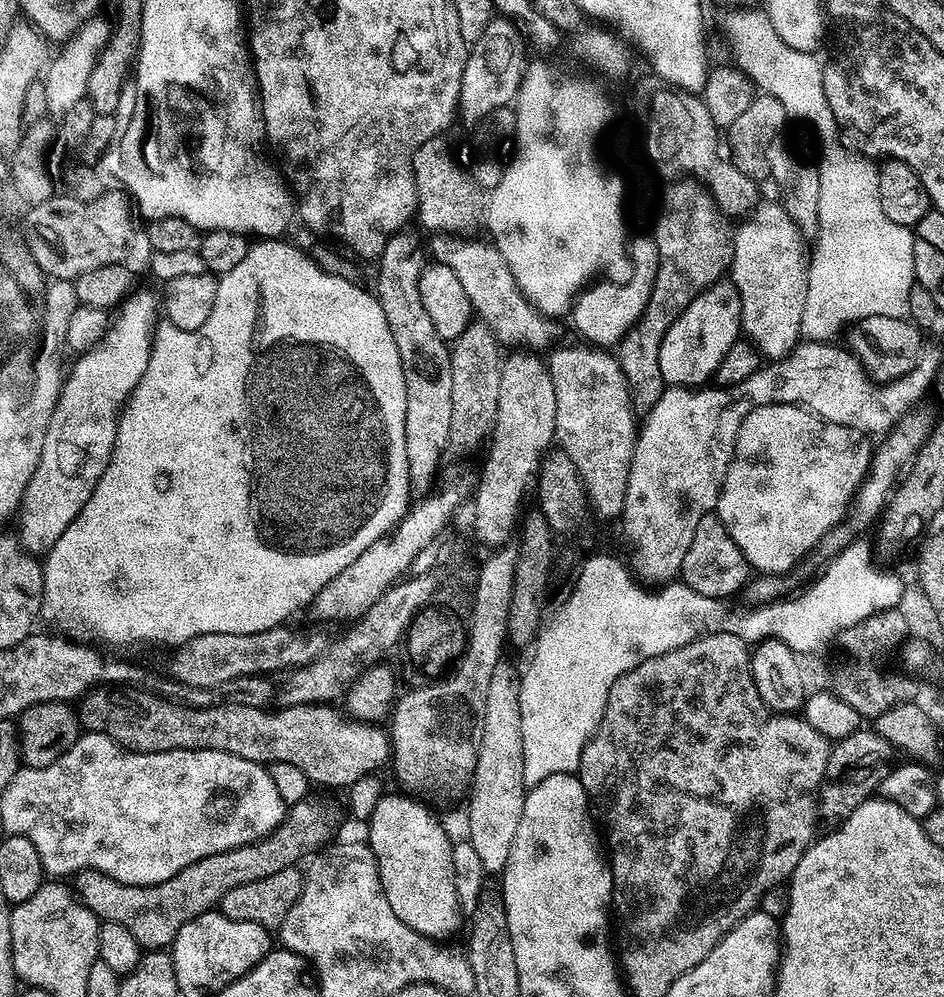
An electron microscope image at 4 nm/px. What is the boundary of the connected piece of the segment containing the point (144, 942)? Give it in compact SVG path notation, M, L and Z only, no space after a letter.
M307 799L291 805L285 811L283 822L273 832L253 844L243 844L222 854L210 854L210 858L202 858L178 870L178 874L166 878L166 882L123 884L102 870L87 868L75 873L74 895L100 921L109 920L126 926L141 949L167 949L186 922L213 911L234 886L246 886L246 882L258 882L258 878L270 878L270 874L278 874L278 870L299 865L300 859L311 857L329 843L328 820L323 810L312 803Z

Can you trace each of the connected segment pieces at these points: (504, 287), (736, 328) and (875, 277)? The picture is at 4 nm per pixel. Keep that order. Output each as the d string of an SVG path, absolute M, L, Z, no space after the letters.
M440 234L435 238L440 247L439 263L450 266L458 278L462 278L462 286L466 286L466 294L470 294L472 311L477 317L487 321L501 345L520 346L528 342L530 346L538 346L547 342L555 334L556 328L549 317L541 314L535 304L520 291L516 285L514 274L496 249L495 243L484 240L467 240L464 234Z
M717 282L696 296L679 316L658 354L658 366L668 386L704 386L715 377L722 358L741 339L740 295L731 282Z
M828 148L828 156L818 156L818 169L821 178L821 198L818 203L818 237L820 242L816 248L816 254L812 254L808 266L808 289L806 290L806 302L802 310L802 332L809 341L828 342L832 337L832 324L844 324L865 320L868 316L889 316L898 318L899 316L907 317L910 310L910 290L917 283L916 266L915 266L915 242L916 237L911 227L890 222L883 210L883 200L880 198L880 177L878 168L871 159L863 155L851 152L845 148Z

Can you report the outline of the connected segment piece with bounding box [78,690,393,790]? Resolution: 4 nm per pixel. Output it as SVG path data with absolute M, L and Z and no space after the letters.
M94 690L78 704L80 722L87 731L106 734L106 738L110 738L115 744L121 744L130 752L222 750L226 754L238 754L238 758L246 758L265 766L290 762L290 766L298 766L298 770L302 770L302 774L306 774L313 785L325 784L328 788L340 790L346 790L364 776L379 773L379 768L387 760L389 763L393 755L389 733L385 729L383 732L379 723L357 719L344 710L339 712L331 703L289 704L280 706L277 712L272 711L231 702L218 702L211 708L189 708L146 690Z

